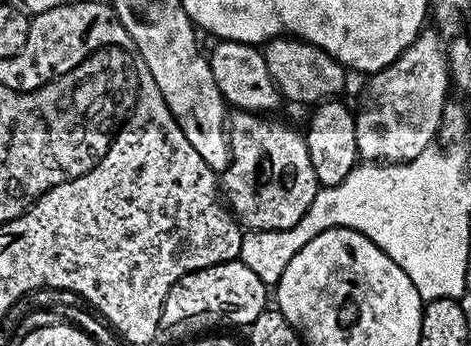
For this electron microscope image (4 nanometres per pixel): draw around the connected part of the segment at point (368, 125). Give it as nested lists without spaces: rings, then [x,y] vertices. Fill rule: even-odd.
[[[431,27],[420,30],[406,51],[389,67],[372,74],[360,90],[358,103],[355,103],[355,128],[358,153],[369,163],[403,164],[412,161],[429,149],[438,136],[444,103],[449,99],[450,73],[447,69],[447,55],[442,37]]]

